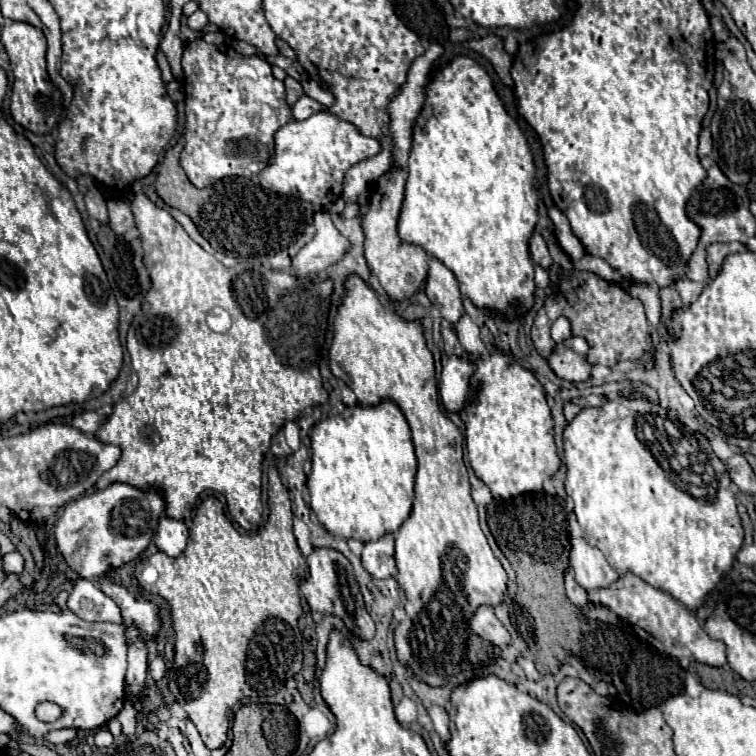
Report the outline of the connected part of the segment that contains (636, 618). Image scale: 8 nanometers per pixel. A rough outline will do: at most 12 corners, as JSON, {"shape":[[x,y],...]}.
{"shape":[[630,571],[606,589],[594,605],[634,625],[666,655],[726,663],[712,639],[670,593]]}

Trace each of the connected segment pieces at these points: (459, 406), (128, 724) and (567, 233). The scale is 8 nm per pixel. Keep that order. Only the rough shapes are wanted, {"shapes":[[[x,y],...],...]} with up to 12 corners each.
{"shapes":[[[448,357],[440,377],[440,399],[462,411],[470,399],[470,359]],[[132,701],[118,713],[124,735],[132,735],[138,721],[138,709]],[[556,207],[548,211],[560,247],[572,261],[584,255],[566,215]]]}

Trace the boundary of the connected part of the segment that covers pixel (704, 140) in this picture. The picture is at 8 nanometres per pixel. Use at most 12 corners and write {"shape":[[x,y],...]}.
{"shape":[[708,129],[700,133],[698,157],[712,153],[712,135]]}

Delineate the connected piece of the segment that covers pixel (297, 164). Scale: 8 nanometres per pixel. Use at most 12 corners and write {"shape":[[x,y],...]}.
{"shape":[[328,111],[288,121],[258,181],[326,211],[382,149]]}

